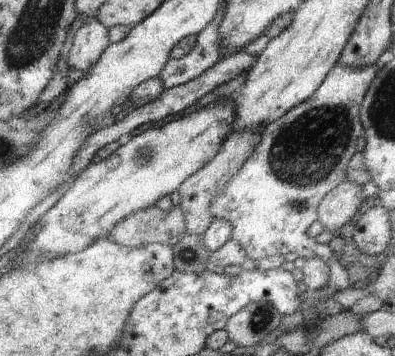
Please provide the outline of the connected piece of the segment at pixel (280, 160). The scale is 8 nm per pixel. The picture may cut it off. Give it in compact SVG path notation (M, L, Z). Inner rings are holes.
M338 64L327 76L326 82L323 82L321 88L315 92L314 98L295 106L295 109L289 110L285 116L275 120L263 130L262 142L255 150L255 154L223 186L223 192L215 196L211 216L214 220L219 218L231 224L233 228L231 240L239 242L241 250L247 252L250 263L256 264L268 256L287 253L297 254L305 260L321 256L327 263L333 258L334 251L330 246L323 246L309 236L309 226L319 221L318 209L327 194L348 181L347 172L351 158L355 157L361 136L366 135L360 110L376 77L378 72L375 71L375 66L357 68Z

